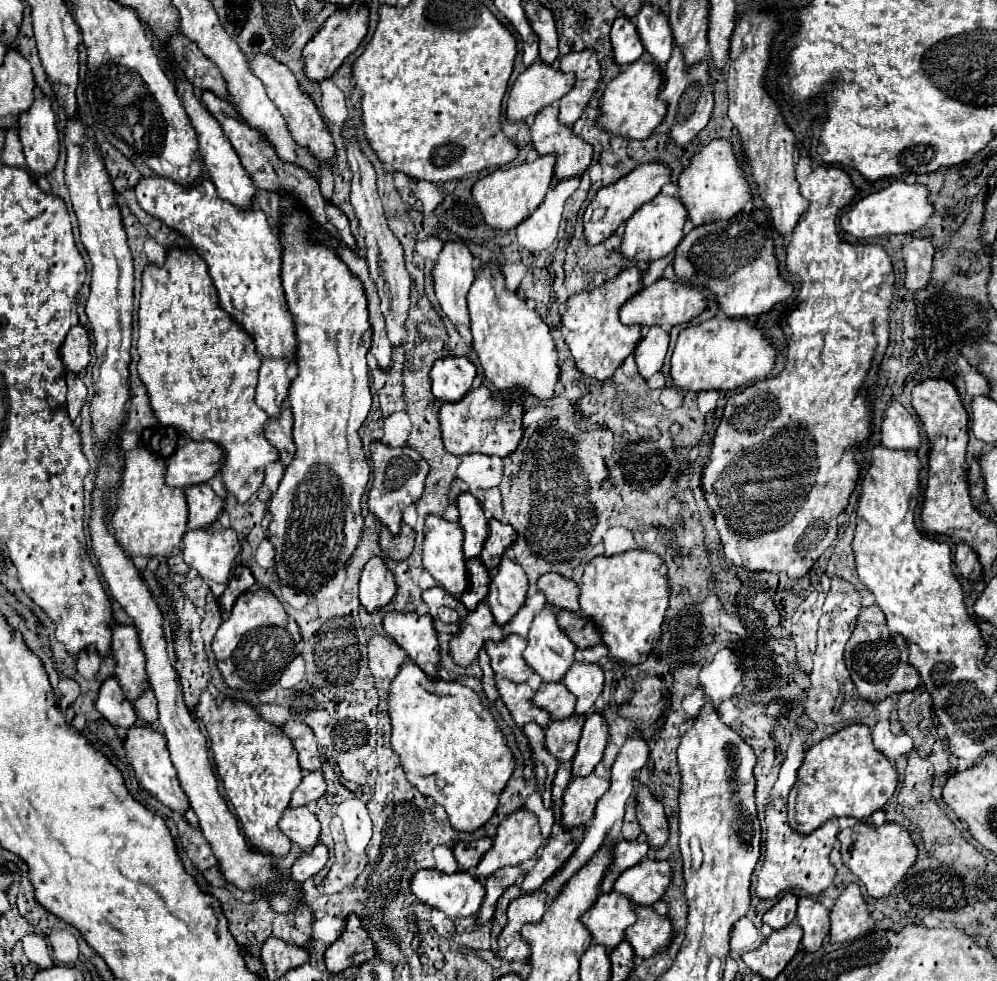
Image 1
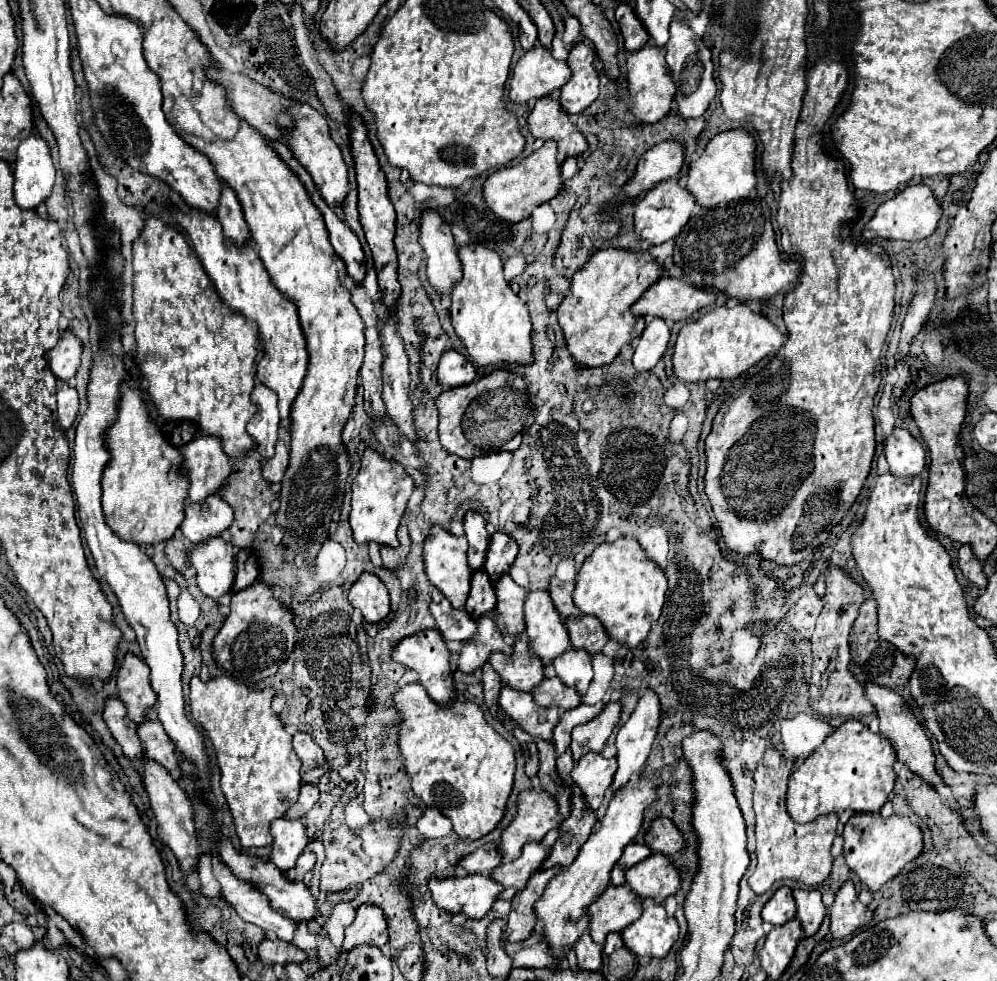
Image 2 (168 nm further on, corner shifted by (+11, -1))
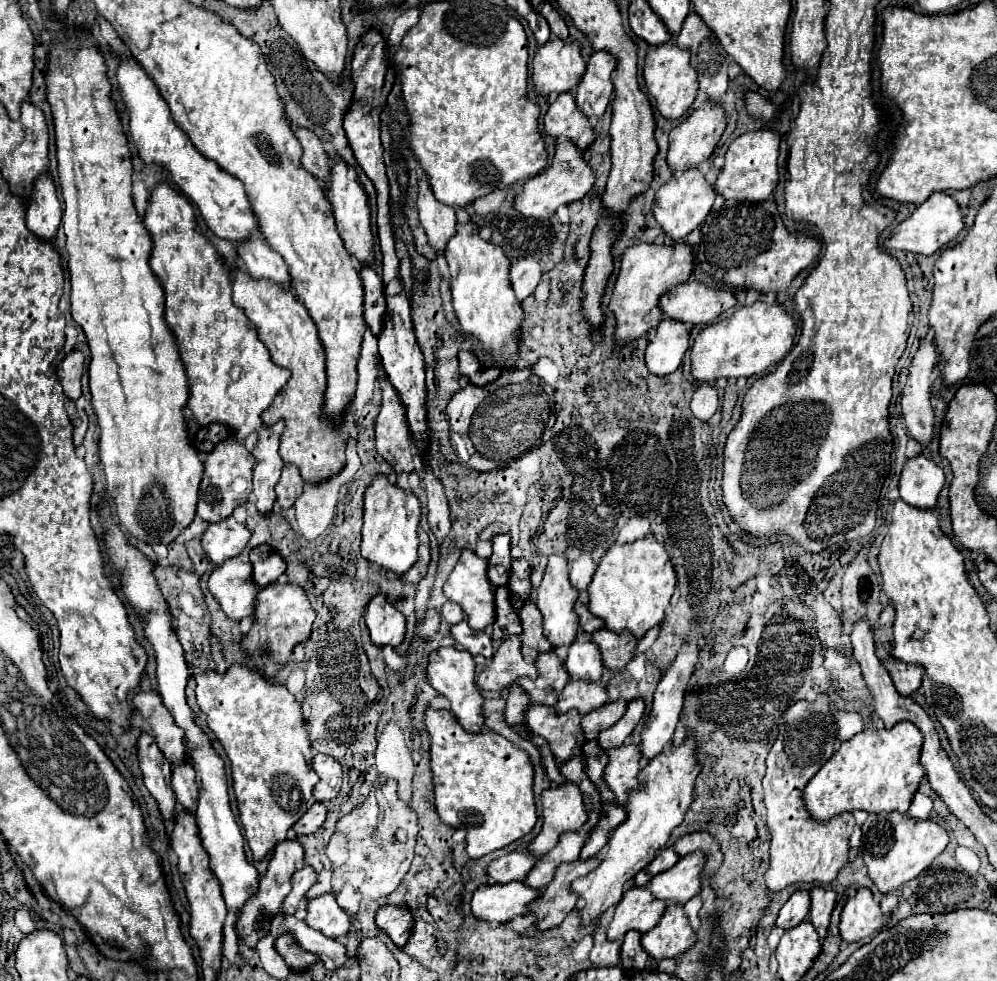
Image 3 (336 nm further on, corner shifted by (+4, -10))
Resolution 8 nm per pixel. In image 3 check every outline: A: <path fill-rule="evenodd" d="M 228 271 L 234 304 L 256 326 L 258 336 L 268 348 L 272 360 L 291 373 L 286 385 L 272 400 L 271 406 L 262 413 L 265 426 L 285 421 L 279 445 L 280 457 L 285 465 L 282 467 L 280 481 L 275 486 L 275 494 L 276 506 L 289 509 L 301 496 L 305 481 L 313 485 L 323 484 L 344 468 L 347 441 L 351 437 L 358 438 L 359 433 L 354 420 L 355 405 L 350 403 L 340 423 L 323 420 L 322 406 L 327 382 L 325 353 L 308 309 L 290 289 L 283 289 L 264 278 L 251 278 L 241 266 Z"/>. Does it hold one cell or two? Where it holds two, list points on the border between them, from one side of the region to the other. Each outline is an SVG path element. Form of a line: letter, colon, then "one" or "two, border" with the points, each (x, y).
A: two, border (285, 463), (294, 464), (305, 480)

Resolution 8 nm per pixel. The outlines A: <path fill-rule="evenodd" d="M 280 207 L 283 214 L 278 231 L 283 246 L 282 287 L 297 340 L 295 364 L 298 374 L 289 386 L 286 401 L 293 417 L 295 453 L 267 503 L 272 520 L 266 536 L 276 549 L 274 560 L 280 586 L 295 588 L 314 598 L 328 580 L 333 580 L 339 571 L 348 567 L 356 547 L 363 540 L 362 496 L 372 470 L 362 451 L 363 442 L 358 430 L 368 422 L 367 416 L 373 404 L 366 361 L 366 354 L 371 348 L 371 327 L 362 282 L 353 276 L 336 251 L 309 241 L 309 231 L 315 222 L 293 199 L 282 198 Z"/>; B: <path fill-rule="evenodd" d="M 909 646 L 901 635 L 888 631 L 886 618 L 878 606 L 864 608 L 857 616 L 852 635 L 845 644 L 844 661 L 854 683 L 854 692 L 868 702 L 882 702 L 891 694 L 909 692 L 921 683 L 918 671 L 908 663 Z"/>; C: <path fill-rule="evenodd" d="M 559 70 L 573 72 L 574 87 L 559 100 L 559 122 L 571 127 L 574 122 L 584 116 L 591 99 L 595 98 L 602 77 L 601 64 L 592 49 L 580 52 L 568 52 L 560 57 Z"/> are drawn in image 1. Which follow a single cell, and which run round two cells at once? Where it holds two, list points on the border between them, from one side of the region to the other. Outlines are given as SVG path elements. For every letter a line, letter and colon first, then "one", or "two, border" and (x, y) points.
A: one
B: one
C: one

